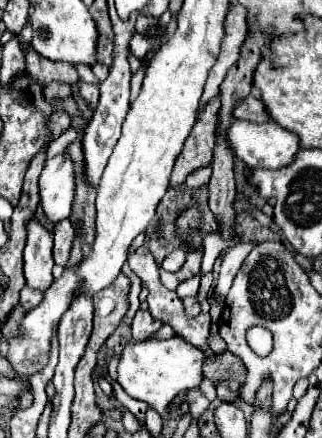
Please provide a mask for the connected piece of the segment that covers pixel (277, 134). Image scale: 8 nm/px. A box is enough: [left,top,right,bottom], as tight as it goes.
[227,120,299,168]

